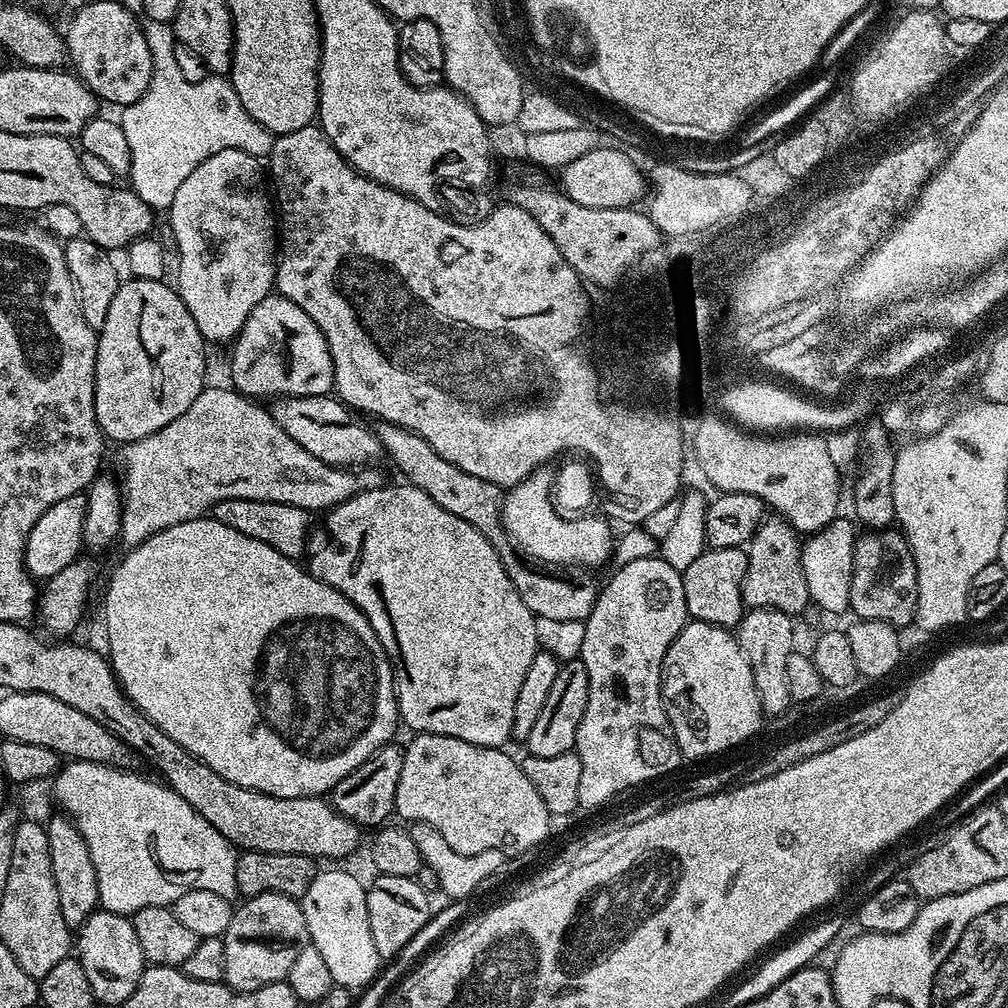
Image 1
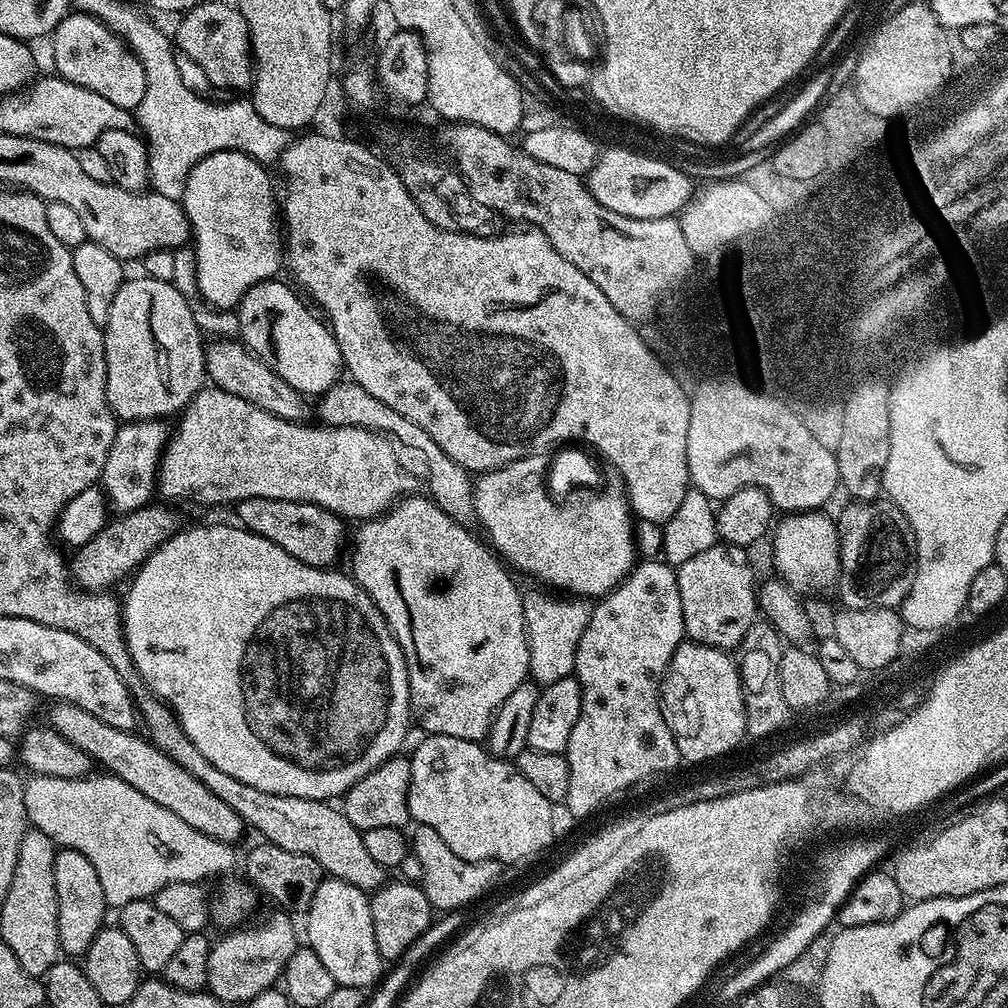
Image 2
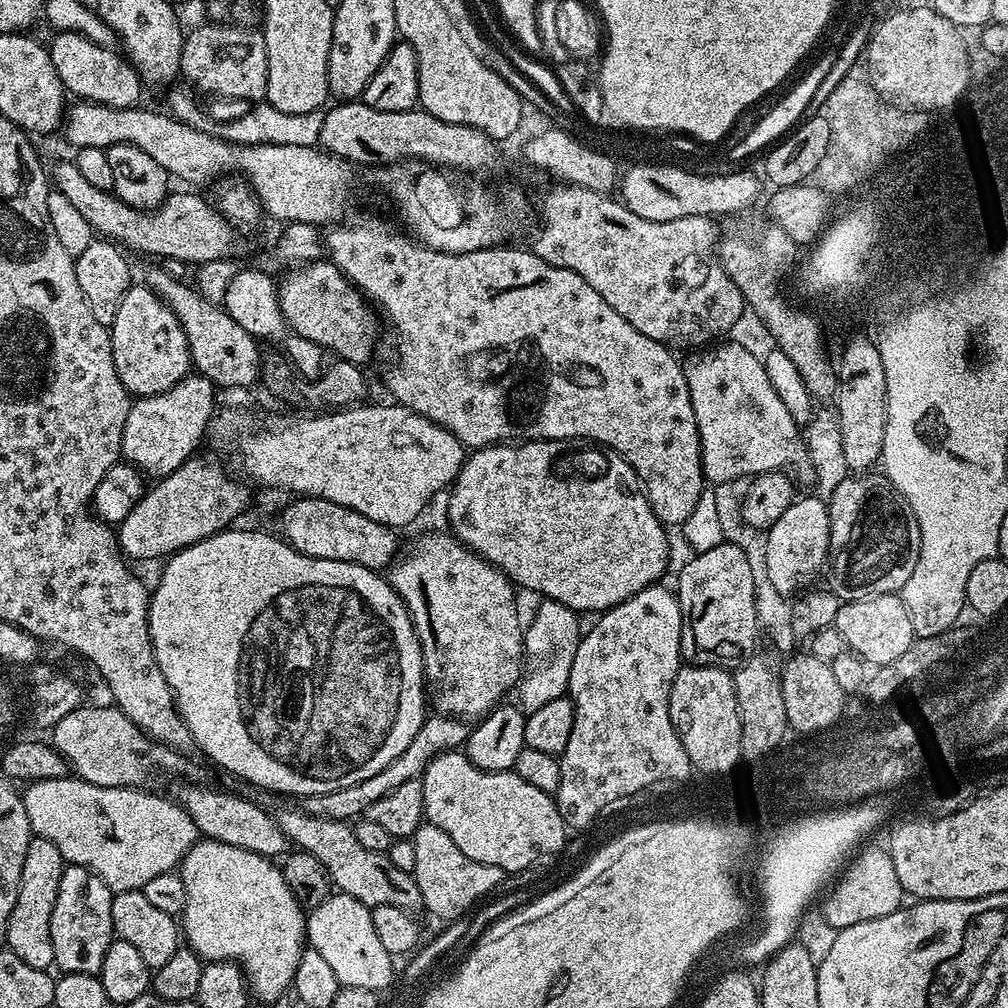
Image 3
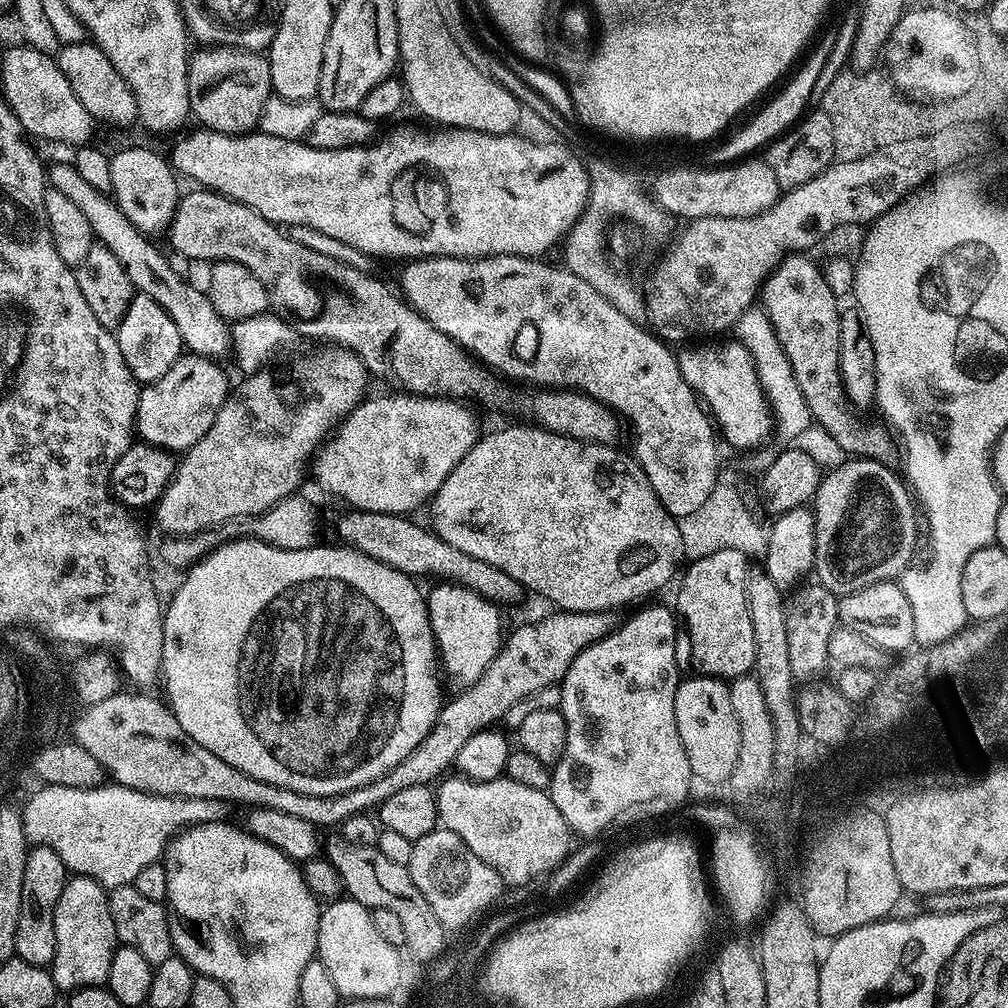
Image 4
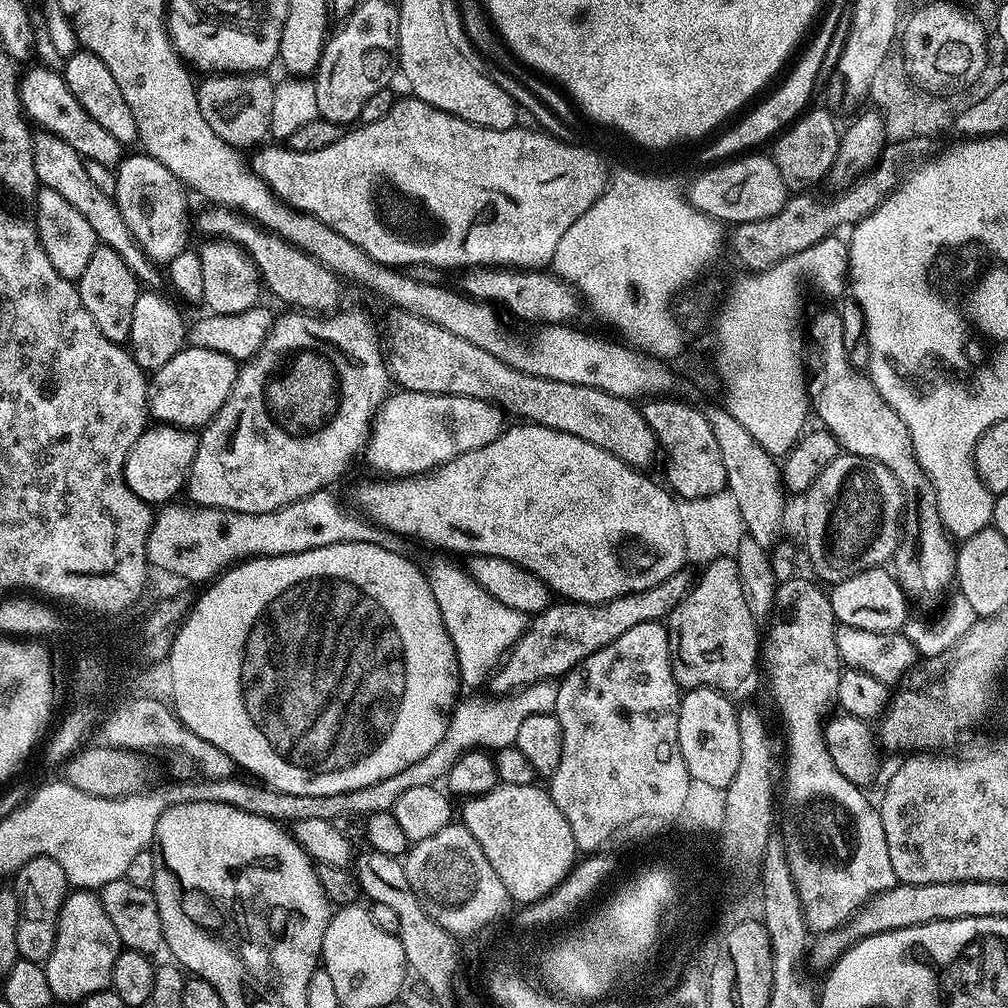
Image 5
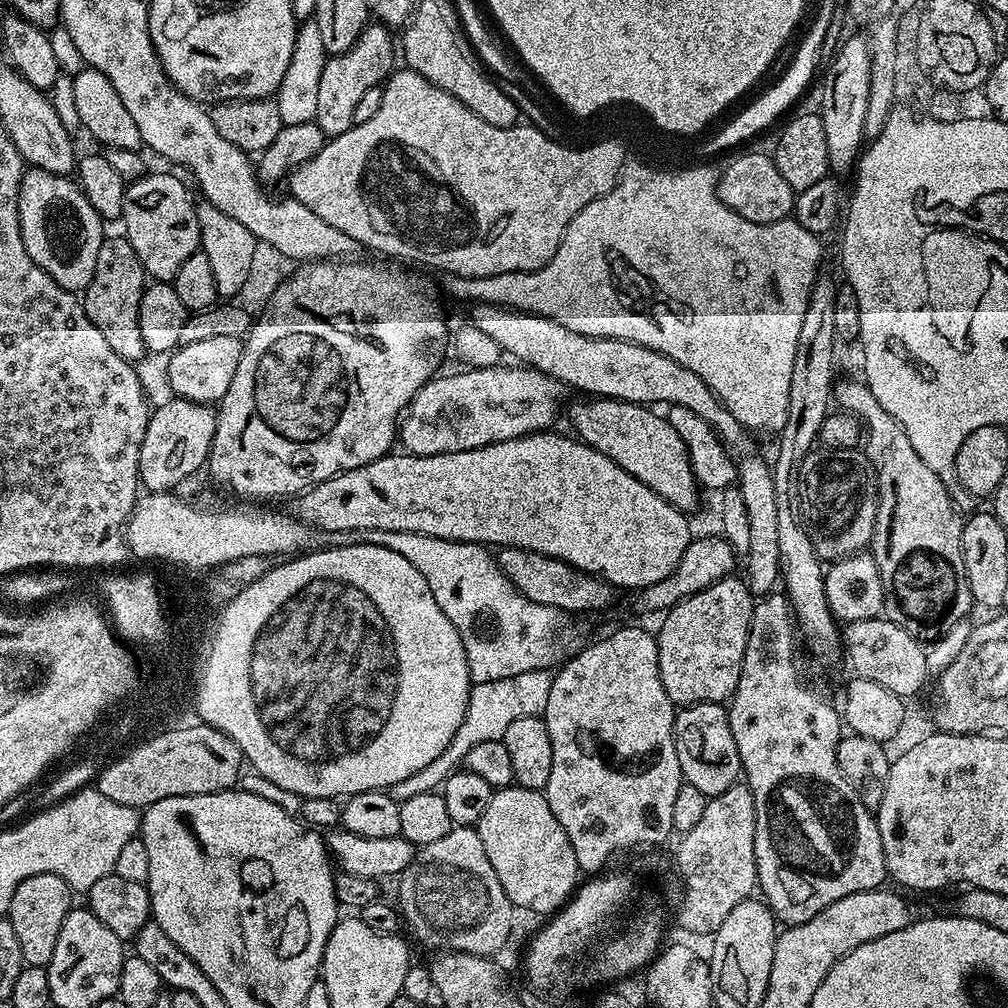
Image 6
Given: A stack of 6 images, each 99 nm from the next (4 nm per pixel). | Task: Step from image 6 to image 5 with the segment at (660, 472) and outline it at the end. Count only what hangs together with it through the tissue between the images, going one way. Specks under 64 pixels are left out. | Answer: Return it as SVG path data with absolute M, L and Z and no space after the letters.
M405 314L397 315L392 324L392 349L387 349L386 363L390 376L406 392L474 396L493 401L511 410L525 421L541 424L562 434L574 434L614 454L631 468L648 470L658 456L655 433L646 422L643 411L631 400L606 394L590 386L570 382L554 382L554 378L538 378L522 370L506 366L494 354L486 354L482 346L474 346L434 322Z

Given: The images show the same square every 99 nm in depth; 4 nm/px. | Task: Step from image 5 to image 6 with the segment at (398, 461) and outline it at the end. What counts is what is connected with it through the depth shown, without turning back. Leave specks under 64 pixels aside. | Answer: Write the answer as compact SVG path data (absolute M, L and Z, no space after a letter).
M531 366L468 368L453 376L437 375L418 390L398 424L403 451L413 456L441 456L501 444L553 427L566 385Z

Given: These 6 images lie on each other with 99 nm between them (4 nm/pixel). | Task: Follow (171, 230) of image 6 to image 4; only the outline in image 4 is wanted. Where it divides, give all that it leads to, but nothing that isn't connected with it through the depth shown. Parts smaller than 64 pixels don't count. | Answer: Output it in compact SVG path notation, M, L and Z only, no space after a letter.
M128 148L125 152L118 153L117 156L113 155L111 161L112 192L122 214L126 214L126 218L130 218L132 225L142 233L153 234L152 232L160 232L163 228L165 231L171 225L172 219L176 217L176 208L180 204L182 195L182 188L176 185L178 176L171 163L165 157L163 160L158 153L151 152L148 148Z

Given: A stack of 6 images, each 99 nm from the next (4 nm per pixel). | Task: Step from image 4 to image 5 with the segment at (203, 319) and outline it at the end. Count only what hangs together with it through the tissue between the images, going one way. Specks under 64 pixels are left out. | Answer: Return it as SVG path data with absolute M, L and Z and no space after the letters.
M40 130L35 133L32 153L34 174L39 187L54 190L54 194L62 194L62 198L66 198L66 202L70 202L70 206L74 206L74 210L78 210L78 214L82 214L82 218L90 222L90 230L94 230L97 241L118 250L118 254L130 266L141 285L151 285L148 283L155 278L157 265L148 259L148 255L132 239L130 230L126 226L126 218L122 218L122 210L116 205L115 199L102 194L102 190L98 190L90 174L86 174L86 161L78 154L78 150L74 150L74 146L70 146L62 138Z

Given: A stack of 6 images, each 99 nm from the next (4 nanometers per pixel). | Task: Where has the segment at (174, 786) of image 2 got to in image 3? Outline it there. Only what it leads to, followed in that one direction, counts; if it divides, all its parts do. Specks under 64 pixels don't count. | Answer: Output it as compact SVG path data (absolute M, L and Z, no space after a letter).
M188 784L181 790L178 804L186 810L186 814L190 814L201 837L226 842L230 846L238 846L242 850L250 850L269 858L276 858L276 855L279 857L289 851L290 841L284 837L279 819L244 796L235 796L232 792L215 792L212 788Z

